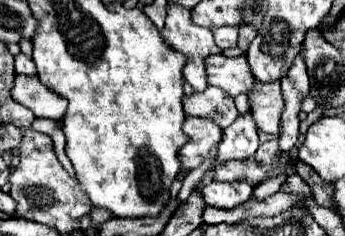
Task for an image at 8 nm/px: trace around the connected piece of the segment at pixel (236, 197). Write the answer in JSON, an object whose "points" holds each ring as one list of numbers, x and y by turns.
{"points":[[232,181,232,183,208,183,204,185,202,199,206,205,220,207,220,209,234,209,240,203,244,203,252,195,252,185,246,185,246,181]]}

